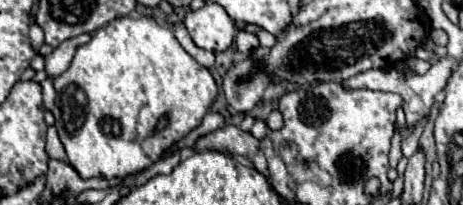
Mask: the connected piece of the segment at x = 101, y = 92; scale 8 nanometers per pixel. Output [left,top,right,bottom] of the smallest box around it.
[52,17,218,179]

